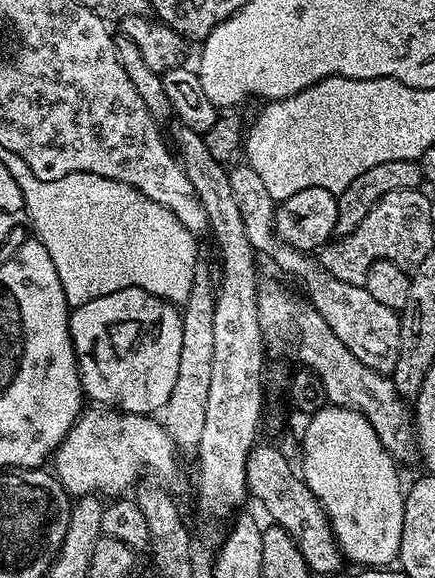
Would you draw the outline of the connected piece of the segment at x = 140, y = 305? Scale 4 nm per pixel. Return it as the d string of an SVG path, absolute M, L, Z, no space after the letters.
M138 286L123 288L76 307L69 315L69 331L77 353L81 388L86 399L94 398L97 401L94 403L123 414L153 416L164 411L167 396L171 396L171 388L175 388L179 351L183 344L181 310L174 303L164 302L159 296Z

